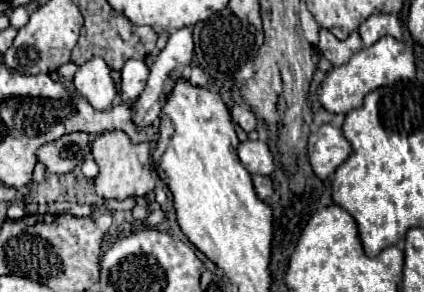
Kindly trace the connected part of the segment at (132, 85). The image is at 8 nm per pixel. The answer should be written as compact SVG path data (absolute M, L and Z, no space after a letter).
M128 60L122 68L122 100L132 102L136 100L142 90L146 88L148 80L148 66L144 60Z

